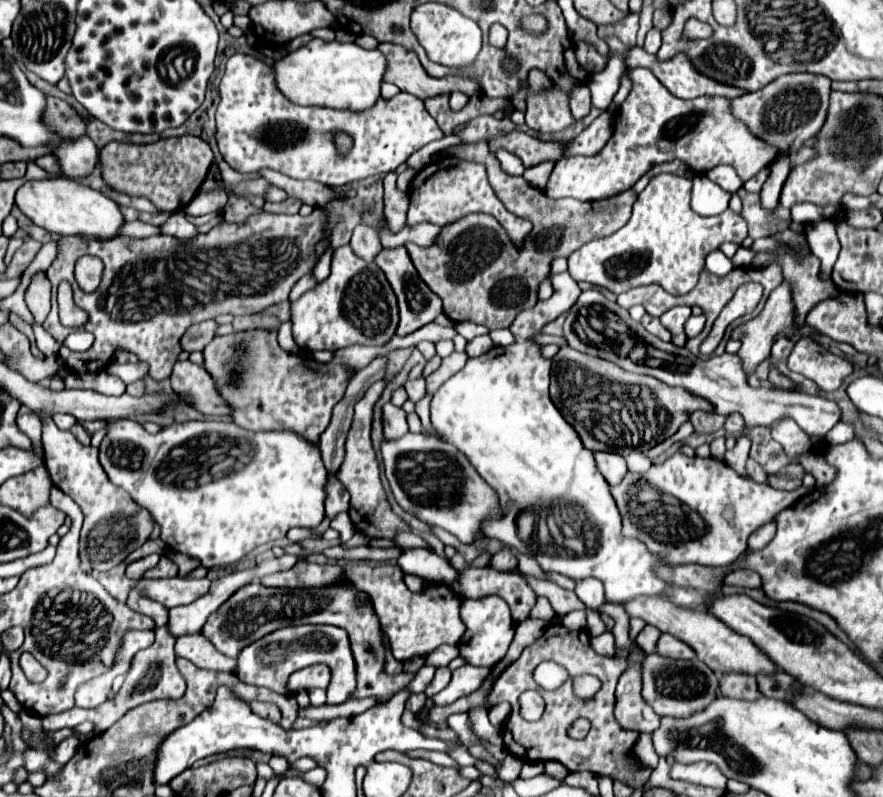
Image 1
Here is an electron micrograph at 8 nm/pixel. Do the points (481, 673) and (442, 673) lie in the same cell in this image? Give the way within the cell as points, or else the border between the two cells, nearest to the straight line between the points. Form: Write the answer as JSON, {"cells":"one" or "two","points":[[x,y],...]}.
{"cells":"two","points":[[430,698],[433,697],[435,694],[441,692],[448,686],[452,679],[452,672]]}

